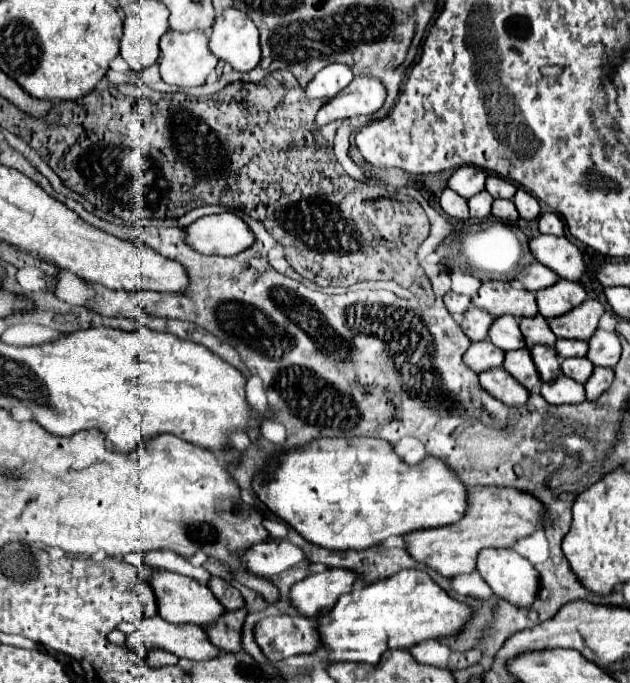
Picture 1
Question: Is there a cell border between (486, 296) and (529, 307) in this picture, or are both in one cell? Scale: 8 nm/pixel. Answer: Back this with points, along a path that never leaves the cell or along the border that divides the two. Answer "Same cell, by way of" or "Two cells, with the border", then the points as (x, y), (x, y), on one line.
Same cell, by way of (521, 303), (529, 306)

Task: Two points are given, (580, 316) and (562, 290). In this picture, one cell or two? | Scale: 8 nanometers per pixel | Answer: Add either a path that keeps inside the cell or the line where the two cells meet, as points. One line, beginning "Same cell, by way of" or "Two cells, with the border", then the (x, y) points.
Two cells, with the border (549, 320), (559, 318), (561, 317), (561, 315), (566, 315), (567, 313), (569, 313), (569, 311), (575, 309), (575, 307), (582, 305), (588, 298)

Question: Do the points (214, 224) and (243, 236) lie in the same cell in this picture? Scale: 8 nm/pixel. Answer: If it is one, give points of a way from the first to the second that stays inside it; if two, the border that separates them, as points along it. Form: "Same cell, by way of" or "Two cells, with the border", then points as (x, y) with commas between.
Same cell, by way of (229, 226)

